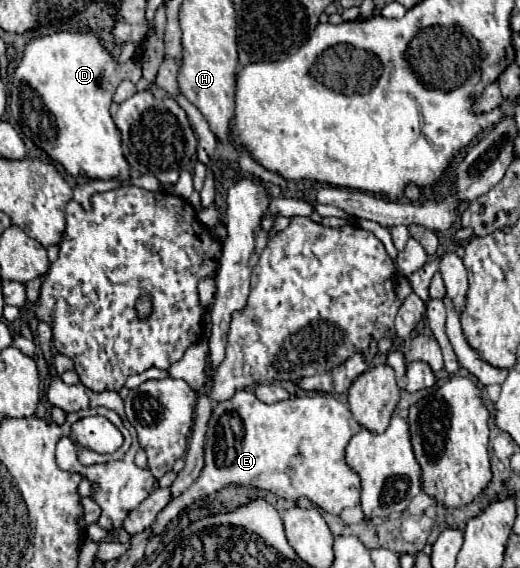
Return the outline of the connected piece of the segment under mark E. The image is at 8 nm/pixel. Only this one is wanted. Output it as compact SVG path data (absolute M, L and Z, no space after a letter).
M238 389L232 399L214 407L208 423L204 469L188 491L174 497L158 513L150 525L152 537L160 535L184 507L230 483L256 485L282 499L306 497L334 515L340 515L346 507L360 505L360 475L346 463L346 445L360 429L348 405L336 401L332 395L290 397L268 405L252 391Z

